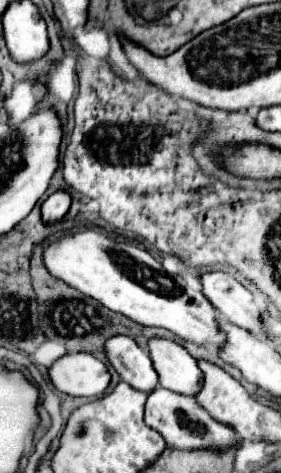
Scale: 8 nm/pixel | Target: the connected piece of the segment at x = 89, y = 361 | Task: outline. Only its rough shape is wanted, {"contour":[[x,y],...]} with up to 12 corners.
{"contour":[[87,352],[51,366],[53,386],[69,396],[101,398],[109,368]]}

